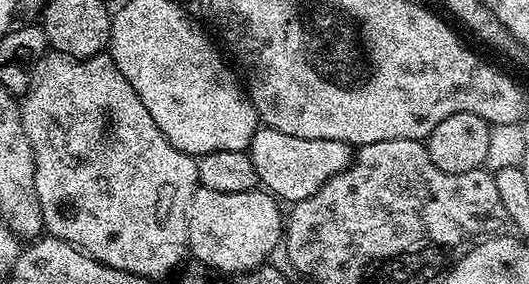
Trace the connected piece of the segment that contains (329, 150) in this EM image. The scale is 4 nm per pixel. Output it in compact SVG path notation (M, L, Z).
M259 127L254 132L254 138L250 140L249 155L252 159L252 167L256 167L256 175L259 182L275 198L287 203L303 201L328 179L332 179L338 173L343 173L352 160L351 146L336 139L296 139L292 135L284 135L284 131Z

